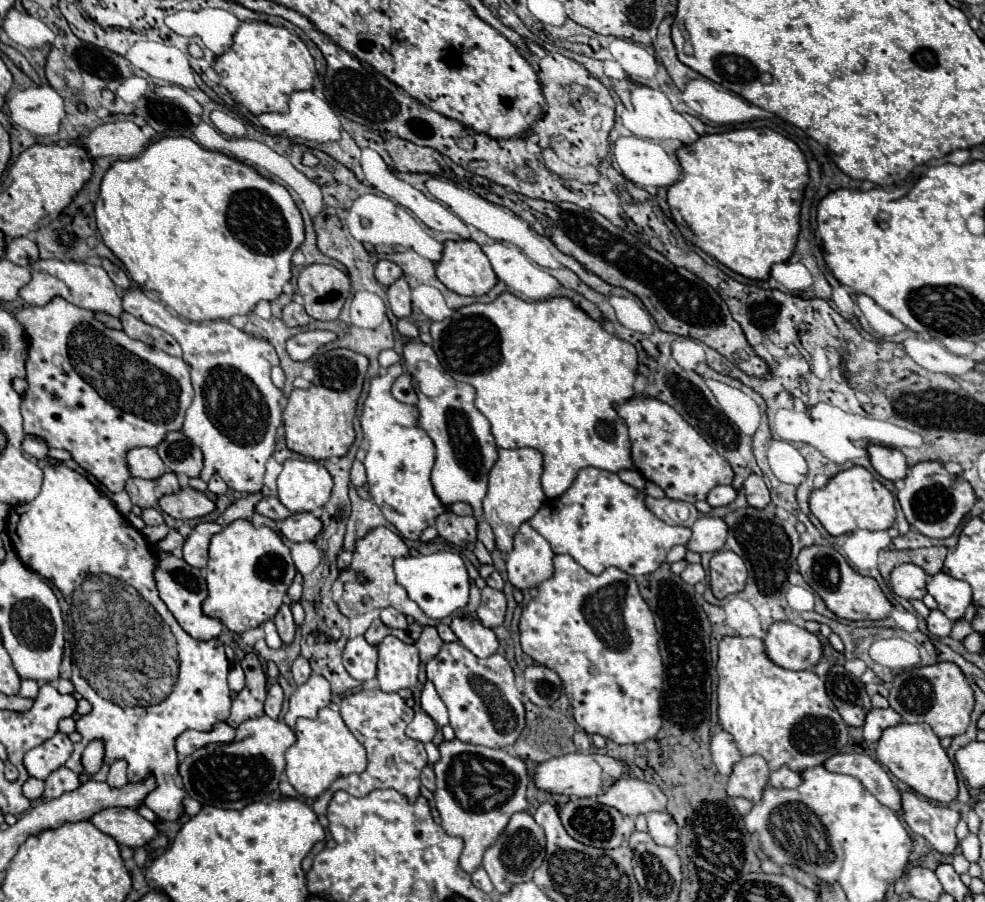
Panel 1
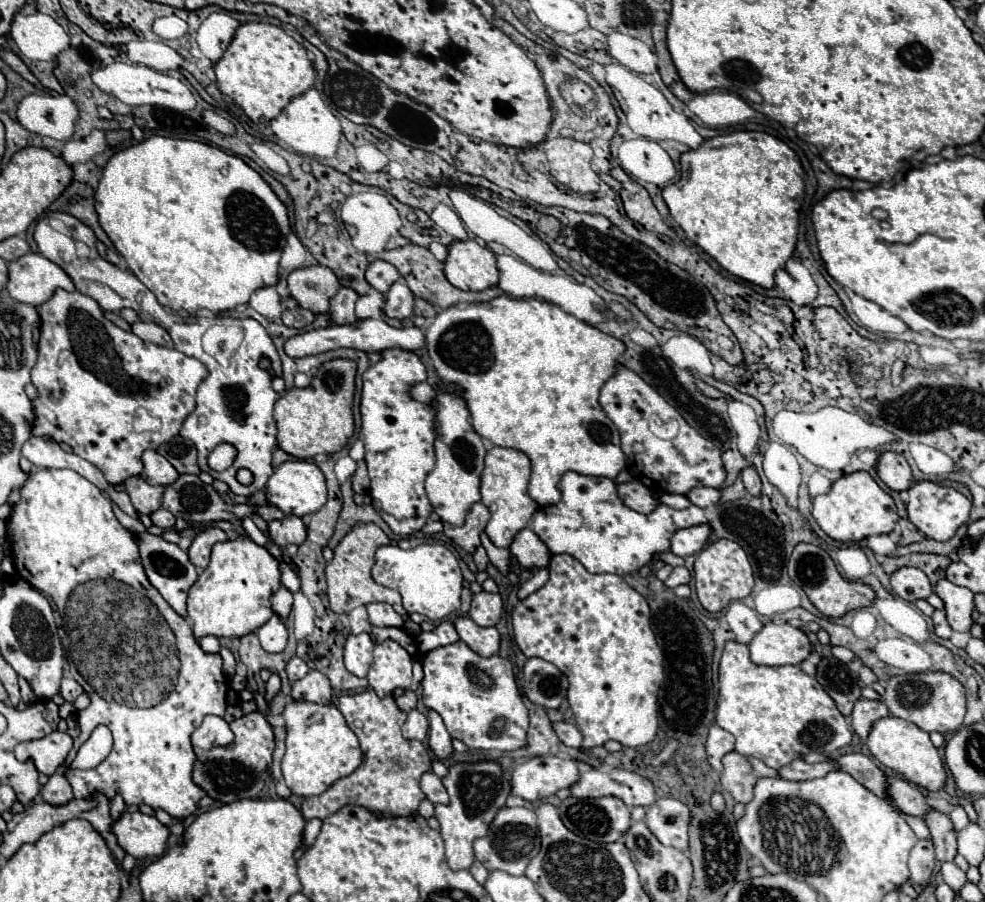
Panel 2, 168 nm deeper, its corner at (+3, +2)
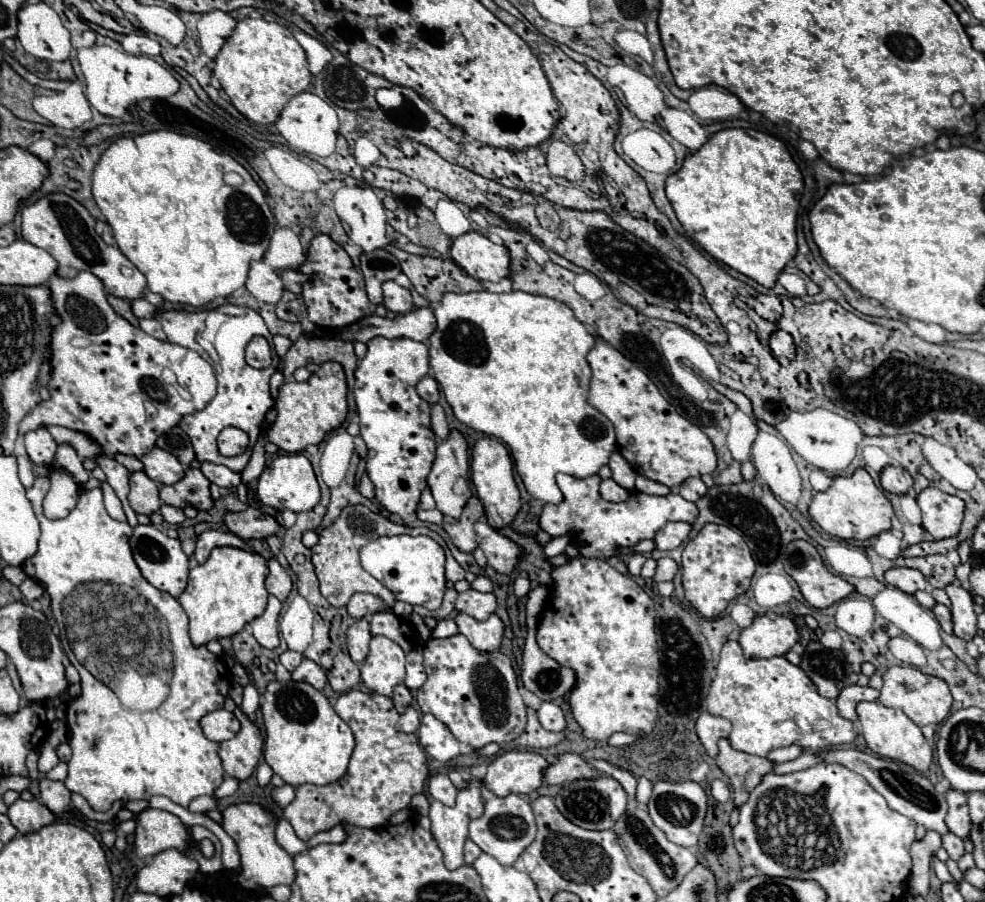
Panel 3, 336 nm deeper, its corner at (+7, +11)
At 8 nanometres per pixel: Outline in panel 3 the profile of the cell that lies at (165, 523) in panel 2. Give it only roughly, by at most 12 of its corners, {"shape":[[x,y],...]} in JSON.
{"shape":[[163,505],[159,511],[171,525],[185,521],[183,509]]}

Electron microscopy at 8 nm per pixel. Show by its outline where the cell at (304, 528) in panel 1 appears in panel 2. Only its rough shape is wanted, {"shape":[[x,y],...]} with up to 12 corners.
{"shape":[[297,516],[269,522],[277,546],[305,542],[305,524]]}

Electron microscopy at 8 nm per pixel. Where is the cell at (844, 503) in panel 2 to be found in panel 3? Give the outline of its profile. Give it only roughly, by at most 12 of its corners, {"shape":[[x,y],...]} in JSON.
{"shape":[[865,469],[835,477],[809,515],[833,537],[891,529],[893,505]]}

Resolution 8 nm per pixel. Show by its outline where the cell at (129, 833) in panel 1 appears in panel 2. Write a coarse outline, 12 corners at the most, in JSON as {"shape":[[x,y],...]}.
{"shape":[[123,812],[111,824],[133,858],[161,856],[169,828],[155,816]]}

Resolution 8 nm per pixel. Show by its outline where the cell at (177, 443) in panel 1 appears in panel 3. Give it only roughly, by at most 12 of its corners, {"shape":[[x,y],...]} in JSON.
{"shape":[[181,427],[157,439],[185,467],[195,459],[193,445]]}

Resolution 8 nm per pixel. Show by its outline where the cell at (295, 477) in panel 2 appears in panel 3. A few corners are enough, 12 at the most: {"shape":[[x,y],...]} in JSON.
{"shape":[[303,453],[279,455],[259,475],[259,499],[309,511],[319,483]]}

